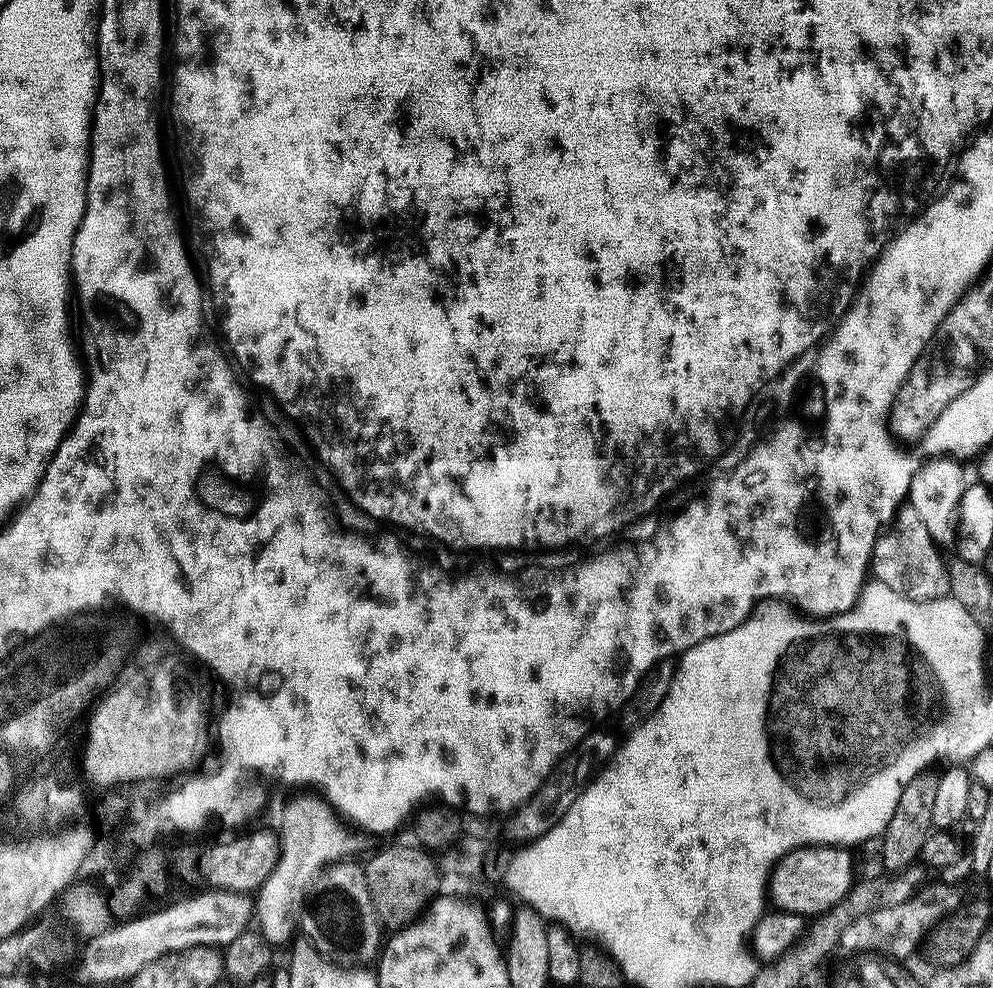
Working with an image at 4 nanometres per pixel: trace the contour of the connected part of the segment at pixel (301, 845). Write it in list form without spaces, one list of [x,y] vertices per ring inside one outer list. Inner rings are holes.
[[[316,794],[297,796],[300,797],[290,801],[280,816],[280,860],[254,896],[255,923],[260,923],[259,933],[272,946],[284,944],[291,938],[292,932],[284,928],[284,920],[301,919],[309,899],[308,887],[315,885],[321,872],[333,864],[351,861],[359,852],[373,851],[373,837],[360,830],[349,830],[327,800]]]

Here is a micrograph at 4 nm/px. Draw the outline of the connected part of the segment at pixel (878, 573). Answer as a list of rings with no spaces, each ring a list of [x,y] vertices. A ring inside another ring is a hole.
[[[907,502],[901,504],[896,519],[876,540],[870,572],[890,590],[898,590],[911,600],[943,600],[951,593],[949,565],[940,557],[941,549],[930,538],[918,510]]]

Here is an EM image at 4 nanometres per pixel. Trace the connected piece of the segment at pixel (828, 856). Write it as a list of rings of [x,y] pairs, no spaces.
[[[821,844],[807,848],[796,848],[783,856],[772,870],[770,881],[770,900],[781,912],[797,912],[806,918],[815,918],[822,912],[828,912],[835,904],[842,902],[842,898],[851,890],[854,877],[852,877],[852,856],[847,847],[834,844]]]

